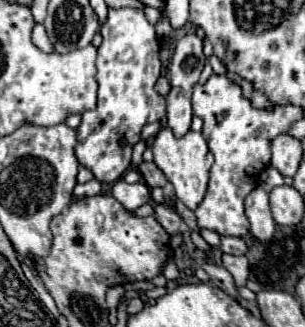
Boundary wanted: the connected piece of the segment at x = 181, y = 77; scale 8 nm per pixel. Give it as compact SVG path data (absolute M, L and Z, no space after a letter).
M187 33L175 45L175 51L167 65L167 79L173 87L181 87L185 95L191 95L191 89L199 81L203 65L203 43L195 33Z

